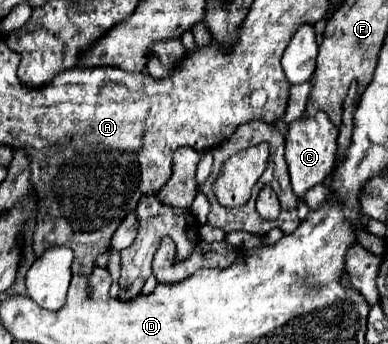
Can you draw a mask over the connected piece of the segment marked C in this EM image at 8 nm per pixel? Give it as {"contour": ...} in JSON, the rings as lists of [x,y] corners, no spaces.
{"contour":[[[318,112],[312,118],[300,118],[288,126],[286,162],[288,162],[288,170],[290,170],[292,190],[296,196],[304,196],[306,190],[324,182],[332,174],[334,164],[338,160],[336,138],[338,138],[338,128],[322,112]]]}

